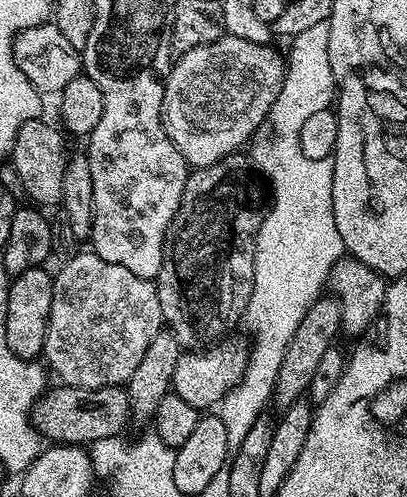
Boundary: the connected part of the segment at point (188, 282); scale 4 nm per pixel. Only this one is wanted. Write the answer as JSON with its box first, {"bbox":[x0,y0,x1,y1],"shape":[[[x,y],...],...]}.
{"bbox":[156,152,264,351],"shape":[[[235,152],[221,158],[216,164],[208,164],[191,169],[186,175],[186,183],[184,184],[184,196],[180,200],[180,208],[176,212],[176,216],[172,220],[172,224],[166,233],[164,240],[164,248],[162,249],[162,263],[160,264],[160,272],[156,279],[158,295],[160,296],[160,312],[162,313],[163,323],[168,324],[168,329],[178,342],[178,345],[187,351],[200,350],[208,346],[213,346],[223,336],[229,335],[230,330],[237,322],[243,321],[246,313],[246,305],[250,299],[250,293],[254,287],[254,235],[257,234],[262,219],[264,217],[264,205],[262,206],[262,186],[258,183],[260,174],[252,165],[249,157],[245,158],[245,153]]]}

